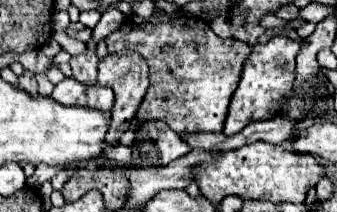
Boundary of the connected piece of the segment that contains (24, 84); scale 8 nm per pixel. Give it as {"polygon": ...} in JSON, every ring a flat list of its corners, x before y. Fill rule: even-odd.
{"polygon":[[24,71,20,77,20,87,26,91,26,93,34,93,34,95,38,95,38,89,36,89,36,79,34,79,34,73,32,71]]}

